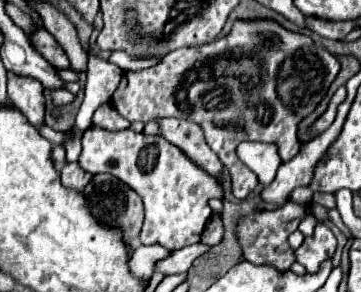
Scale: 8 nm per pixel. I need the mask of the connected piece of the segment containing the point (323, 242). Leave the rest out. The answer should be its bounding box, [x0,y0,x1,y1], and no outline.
[296,224,336,274]

